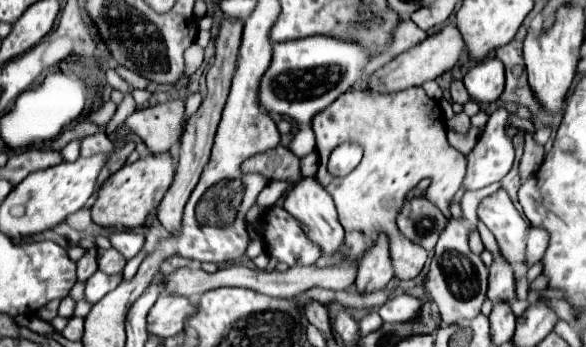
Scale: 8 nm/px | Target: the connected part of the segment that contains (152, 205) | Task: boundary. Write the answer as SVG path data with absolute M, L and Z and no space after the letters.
M169 152L151 154L145 158L139 158L133 164L125 164L101 184L97 198L91 206L93 222L103 228L143 226L147 218L153 214L153 210L159 206L159 202L163 200L165 192L169 190L173 182L173 172L175 172L175 160Z

